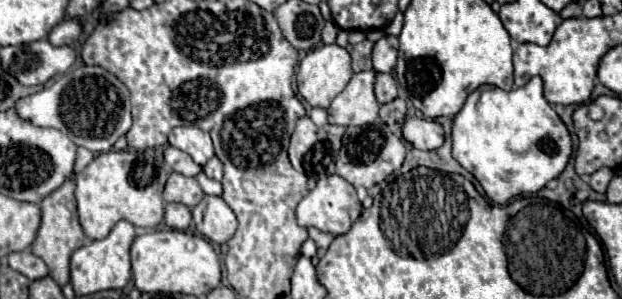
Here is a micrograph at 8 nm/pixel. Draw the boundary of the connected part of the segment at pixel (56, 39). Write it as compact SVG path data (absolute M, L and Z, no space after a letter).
M63 20L61 24L57 24L51 34L49 34L49 42L53 46L63 46L63 44L71 44L73 40L77 40L81 32L81 26L73 20Z

